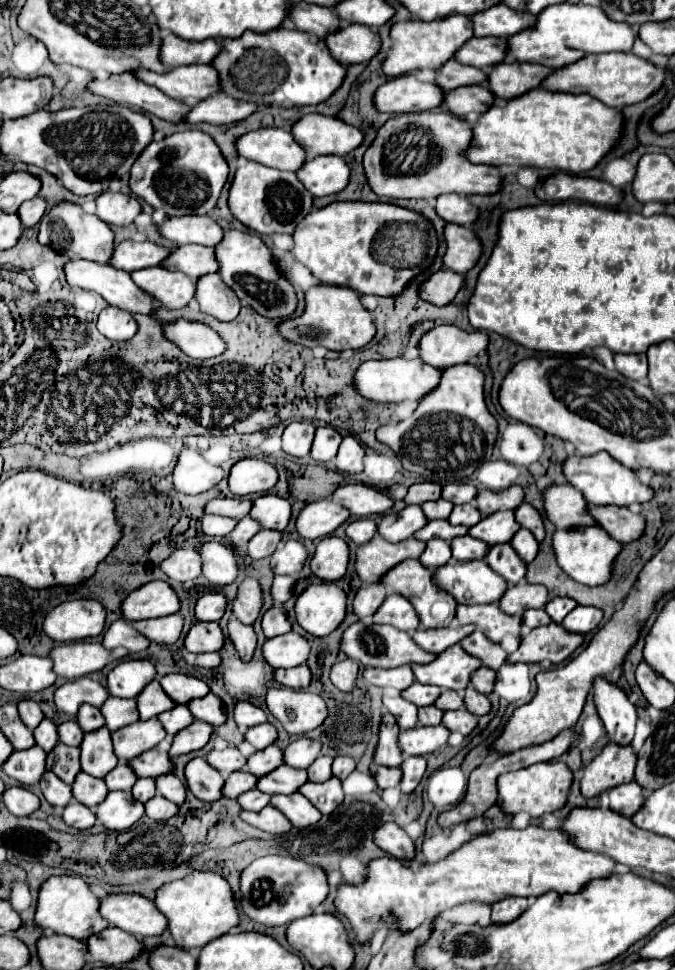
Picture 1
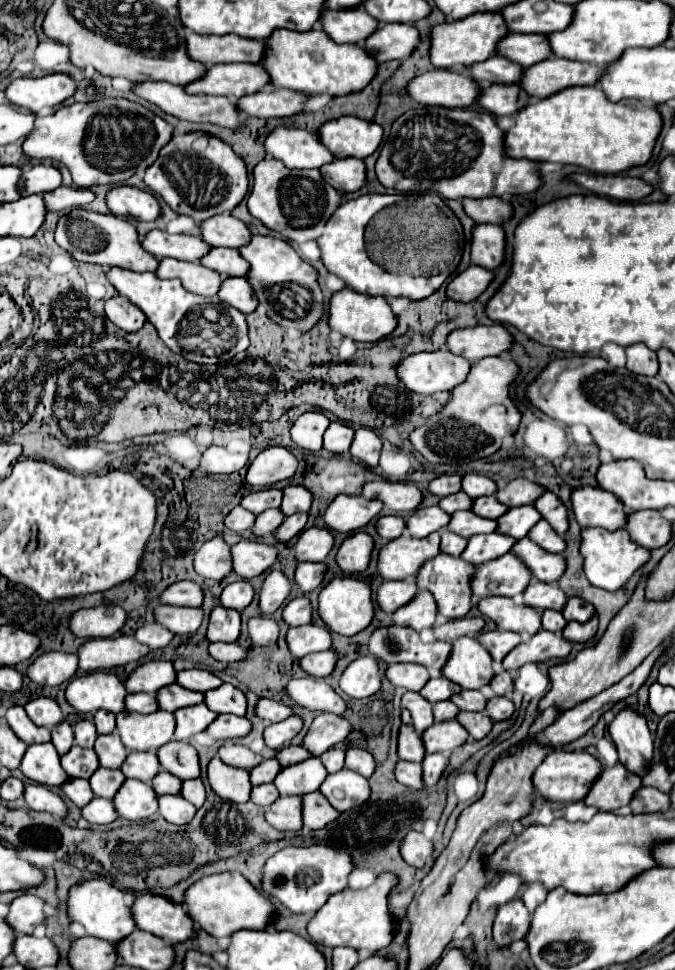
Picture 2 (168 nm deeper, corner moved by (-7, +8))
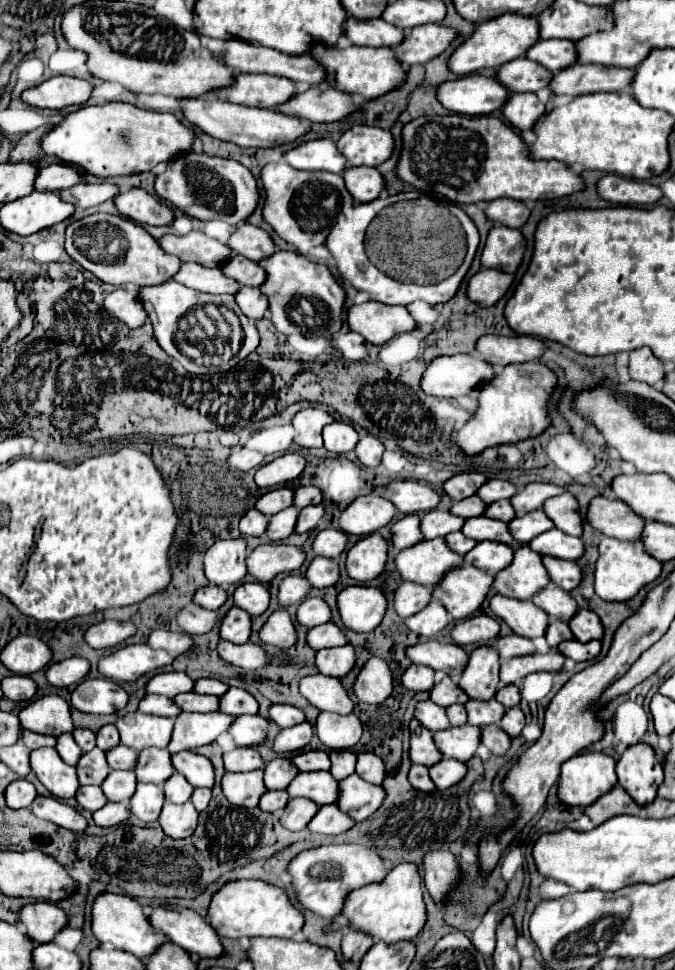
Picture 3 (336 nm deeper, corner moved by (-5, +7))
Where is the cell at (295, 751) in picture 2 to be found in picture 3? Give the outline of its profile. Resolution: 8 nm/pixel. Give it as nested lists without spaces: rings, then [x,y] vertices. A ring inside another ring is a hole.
[[[306,751],[296,757],[292,757],[292,763],[300,771],[328,771],[330,769],[330,757],[326,751]]]

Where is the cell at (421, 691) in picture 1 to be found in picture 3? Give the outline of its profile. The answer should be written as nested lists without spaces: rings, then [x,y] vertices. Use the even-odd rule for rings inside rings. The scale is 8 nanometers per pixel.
[[[444,677],[436,687],[432,687],[430,699],[440,707],[448,707],[454,703],[466,703],[470,697],[450,677]]]

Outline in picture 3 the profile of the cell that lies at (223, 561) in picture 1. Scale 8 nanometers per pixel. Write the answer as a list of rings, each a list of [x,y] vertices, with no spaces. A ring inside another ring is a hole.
[[[270,543],[256,547],[250,553],[246,565],[248,565],[248,573],[258,583],[270,583],[280,573],[298,571],[304,561],[306,561],[306,553],[302,551],[302,547]]]

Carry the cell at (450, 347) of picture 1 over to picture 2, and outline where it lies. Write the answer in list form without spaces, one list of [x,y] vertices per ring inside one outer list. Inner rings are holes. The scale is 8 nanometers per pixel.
[[[502,324],[456,328],[448,334],[446,346],[450,352],[464,356],[468,362],[484,356],[500,356],[512,344],[512,336]]]

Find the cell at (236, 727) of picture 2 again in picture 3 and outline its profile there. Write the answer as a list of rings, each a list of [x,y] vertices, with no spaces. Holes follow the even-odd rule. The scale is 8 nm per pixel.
[[[244,715],[236,717],[236,725],[232,725],[230,735],[240,747],[264,745],[268,739],[268,719],[260,715]]]

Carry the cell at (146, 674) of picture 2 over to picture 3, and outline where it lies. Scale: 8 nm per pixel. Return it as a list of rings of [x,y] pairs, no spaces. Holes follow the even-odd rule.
[[[162,673],[150,679],[148,683],[148,693],[156,693],[156,695],[166,695],[170,699],[174,699],[180,693],[190,693],[194,689],[194,681],[186,675],[186,673]]]

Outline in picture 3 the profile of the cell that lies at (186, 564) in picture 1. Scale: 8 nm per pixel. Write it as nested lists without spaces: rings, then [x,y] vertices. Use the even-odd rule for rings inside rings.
[[[242,537],[216,541],[204,555],[204,571],[212,585],[228,589],[230,585],[242,581],[248,573],[246,569],[246,541]]]

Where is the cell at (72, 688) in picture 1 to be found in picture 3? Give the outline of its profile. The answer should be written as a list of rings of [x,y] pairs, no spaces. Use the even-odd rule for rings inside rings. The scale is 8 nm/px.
[[[84,679],[72,693],[72,707],[84,713],[110,715],[124,709],[128,693],[110,679]]]

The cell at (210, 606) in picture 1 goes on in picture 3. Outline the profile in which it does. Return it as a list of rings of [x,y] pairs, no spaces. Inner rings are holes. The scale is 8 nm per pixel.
[[[244,583],[236,589],[234,601],[238,607],[246,609],[250,615],[262,615],[270,605],[270,591],[262,583]]]

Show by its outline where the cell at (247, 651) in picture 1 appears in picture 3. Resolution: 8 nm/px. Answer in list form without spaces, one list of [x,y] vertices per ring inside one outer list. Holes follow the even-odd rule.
[[[284,609],[274,611],[268,617],[266,625],[262,627],[260,639],[266,645],[276,645],[280,649],[290,649],[298,641],[298,633],[296,633],[294,619]]]

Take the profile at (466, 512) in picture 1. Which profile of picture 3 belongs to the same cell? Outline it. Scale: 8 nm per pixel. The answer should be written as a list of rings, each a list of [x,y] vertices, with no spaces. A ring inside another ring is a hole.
[[[496,501],[496,503],[488,505],[488,513],[486,515],[492,517],[492,519],[500,519],[504,523],[510,523],[516,513],[514,513],[510,501]]]

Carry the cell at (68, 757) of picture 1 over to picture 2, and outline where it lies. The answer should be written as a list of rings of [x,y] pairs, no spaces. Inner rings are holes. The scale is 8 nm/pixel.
[[[72,746],[64,756],[62,756],[62,768],[70,778],[90,778],[94,770],[98,768],[98,758],[94,750]]]

